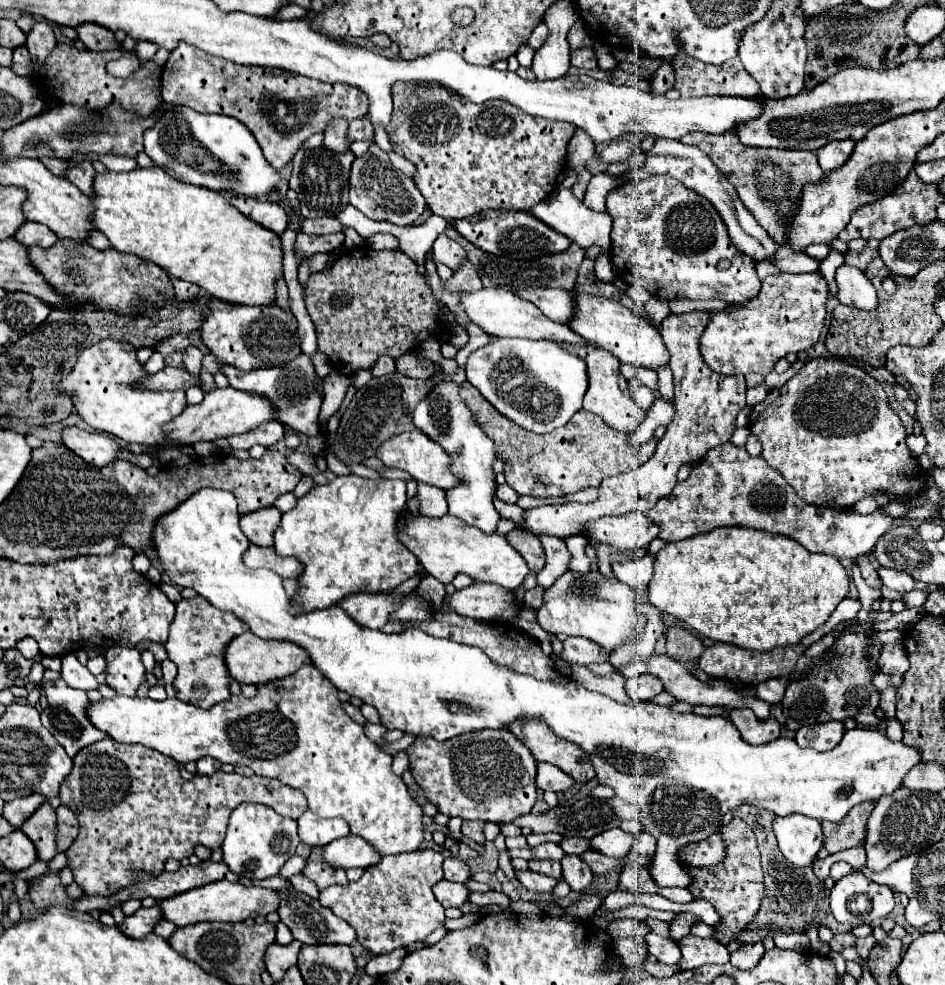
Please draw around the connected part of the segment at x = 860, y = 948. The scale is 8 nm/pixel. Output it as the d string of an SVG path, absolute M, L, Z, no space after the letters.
M866 936L866 938L858 938L856 942L856 950L864 960L868 958L868 952L870 952L870 948L876 944L876 940L874 940L874 936Z

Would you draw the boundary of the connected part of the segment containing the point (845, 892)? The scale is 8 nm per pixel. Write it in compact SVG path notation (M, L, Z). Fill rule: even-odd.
M850 874L838 880L830 894L832 914L838 922L870 924L886 918L894 908L894 892L862 874Z

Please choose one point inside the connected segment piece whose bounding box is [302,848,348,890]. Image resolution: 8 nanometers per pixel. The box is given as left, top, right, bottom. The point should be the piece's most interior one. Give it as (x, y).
(316, 869)

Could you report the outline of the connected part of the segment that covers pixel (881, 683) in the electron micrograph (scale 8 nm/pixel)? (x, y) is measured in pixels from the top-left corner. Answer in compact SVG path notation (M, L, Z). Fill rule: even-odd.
M876 672L874 674L874 686L880 688L880 690L884 690L888 686L896 686L898 688L902 684L902 680L904 680L904 676L900 676L900 674L894 674L894 676L884 674L884 672Z

